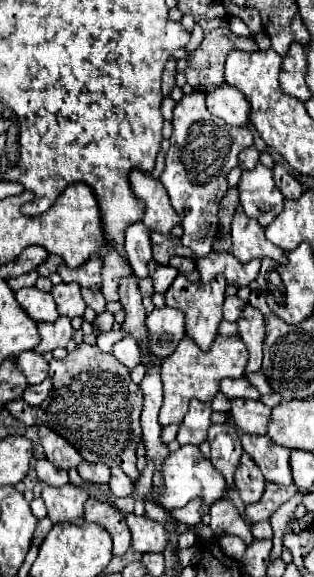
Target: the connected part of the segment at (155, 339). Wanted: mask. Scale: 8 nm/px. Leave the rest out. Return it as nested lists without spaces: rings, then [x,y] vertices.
[[[169,307],[153,309],[147,315],[147,329],[151,353],[159,359],[167,359],[175,351],[179,341],[185,337],[183,313]]]

